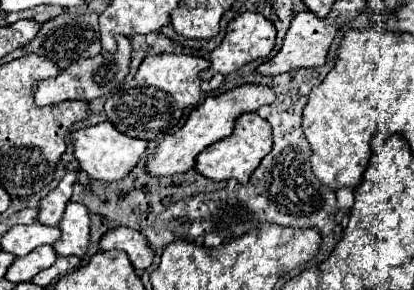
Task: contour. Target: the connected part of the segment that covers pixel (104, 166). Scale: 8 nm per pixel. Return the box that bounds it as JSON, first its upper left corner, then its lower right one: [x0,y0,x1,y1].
[72,121,148,183]

